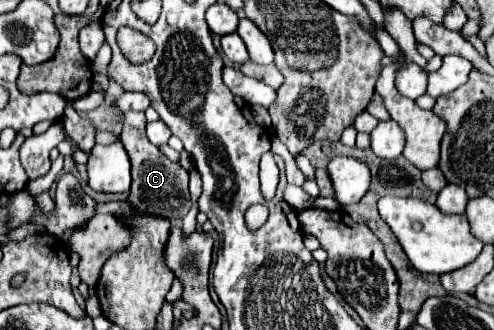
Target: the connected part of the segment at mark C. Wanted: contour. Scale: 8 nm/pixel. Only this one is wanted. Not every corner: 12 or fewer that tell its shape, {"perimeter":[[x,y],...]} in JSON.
{"perimeter":[[124,113],[128,201],[170,221],[192,207],[188,171],[148,141],[144,113]]}

